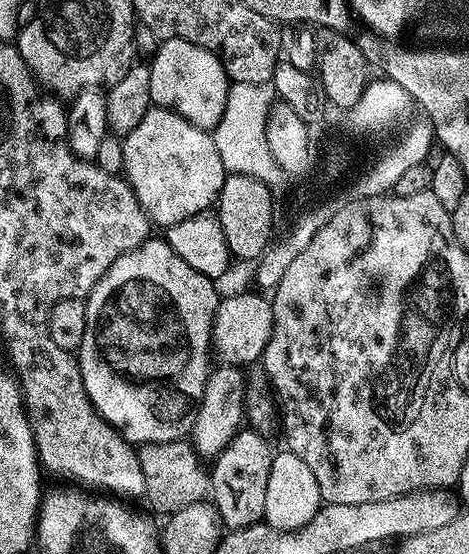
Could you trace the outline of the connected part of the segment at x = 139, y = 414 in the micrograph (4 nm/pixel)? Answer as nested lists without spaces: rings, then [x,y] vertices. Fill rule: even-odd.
[[[147,239],[146,242],[142,245],[138,245],[132,251],[128,251],[116,259],[116,263],[112,263],[112,267],[109,271],[102,276],[101,279],[96,283],[96,287],[91,291],[89,297],[85,298],[86,310],[88,311],[88,331],[84,331],[84,343],[82,344],[81,349],[78,350],[76,356],[78,359],[78,365],[82,368],[82,378],[84,379],[84,391],[88,391],[88,399],[93,403],[94,410],[98,412],[101,417],[107,421],[115,432],[123,439],[129,442],[135,447],[143,447],[145,445],[156,445],[158,443],[168,443],[169,441],[177,441],[179,439],[185,438],[187,434],[193,430],[194,427],[194,417],[192,414],[195,412],[196,406],[201,402],[202,396],[204,395],[204,387],[208,383],[208,375],[210,374],[212,368],[212,362],[210,362],[210,357],[212,358],[212,338],[214,335],[214,316],[218,310],[219,295],[214,289],[214,283],[211,278],[200,275],[200,271],[196,271],[192,267],[188,267],[188,263],[184,263],[184,259],[180,259],[180,255],[176,255],[176,251],[172,251],[172,247],[169,245],[165,239]]]

